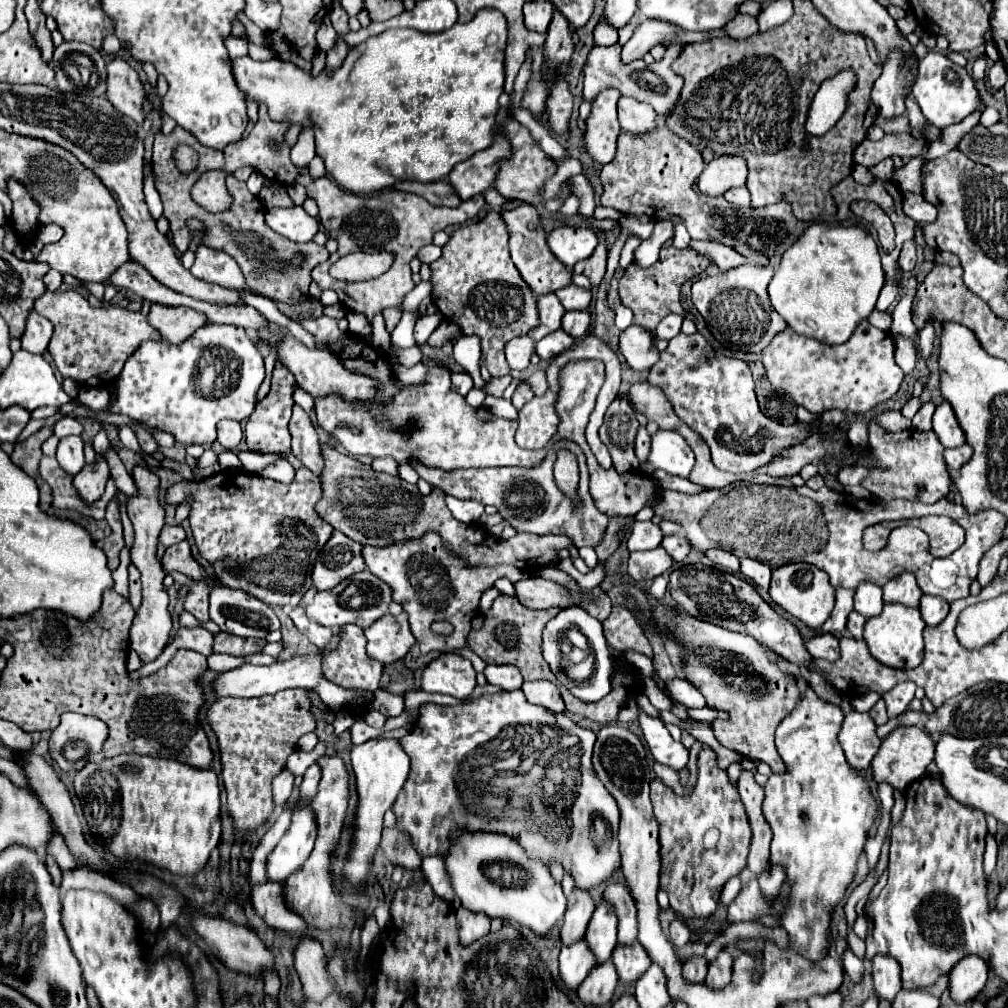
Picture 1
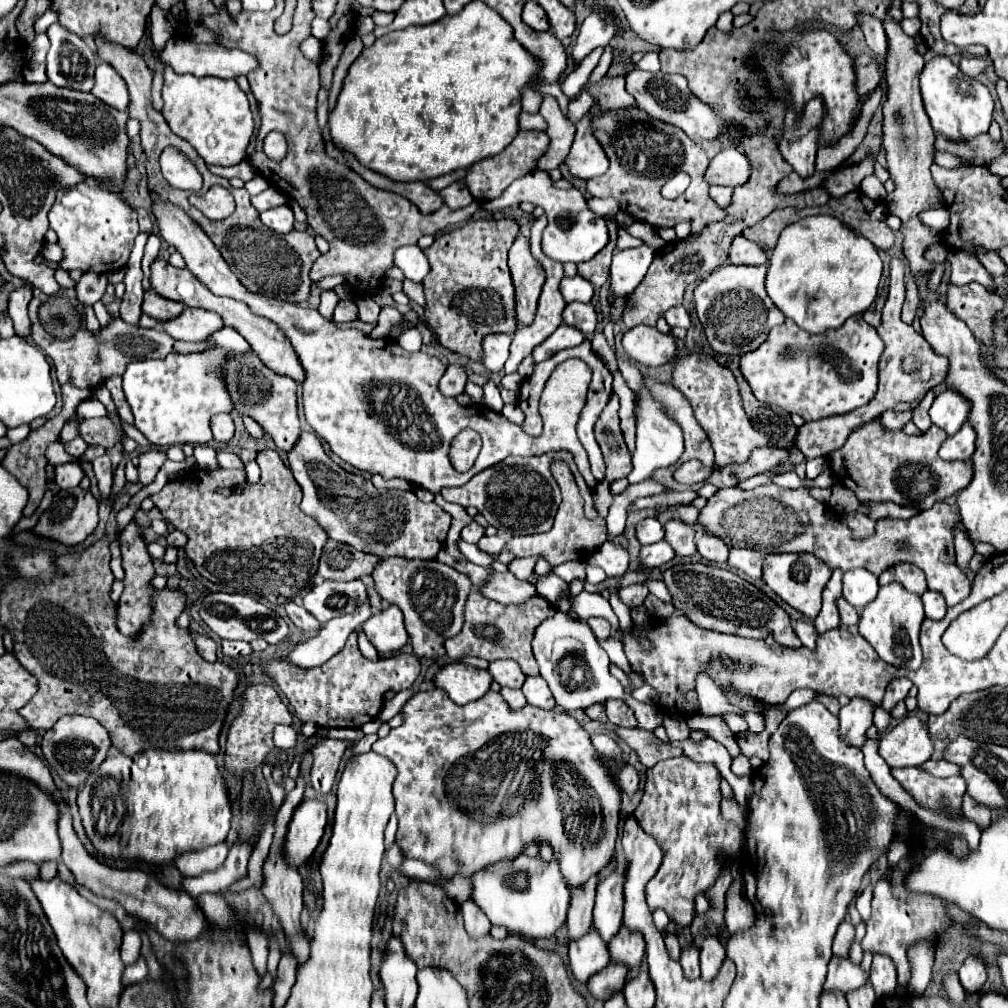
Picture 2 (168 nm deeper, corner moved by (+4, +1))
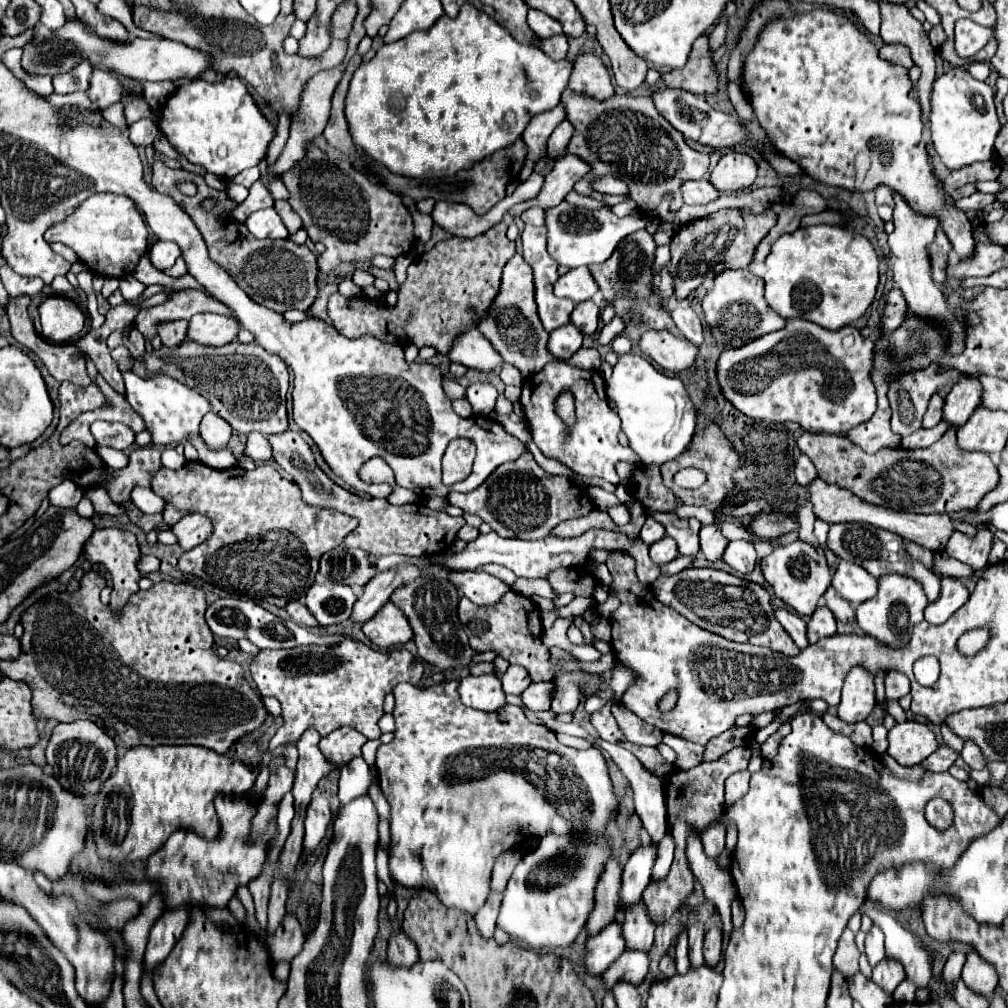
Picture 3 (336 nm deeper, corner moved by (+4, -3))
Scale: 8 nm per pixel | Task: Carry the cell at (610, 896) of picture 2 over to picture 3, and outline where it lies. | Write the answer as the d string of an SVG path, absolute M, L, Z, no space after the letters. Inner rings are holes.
M642 845L632 853L622 875L620 897L624 905L632 905L642 897L646 885L652 881L654 861L656 861L656 849L652 845Z

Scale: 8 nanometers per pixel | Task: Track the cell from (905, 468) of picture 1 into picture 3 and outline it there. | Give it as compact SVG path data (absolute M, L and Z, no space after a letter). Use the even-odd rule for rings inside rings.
M948 429L940 441L930 445L928 449L880 449L874 455L864 453L862 449L854 447L844 435L830 435L830 433L802 433L798 437L798 447L806 453L812 463L816 465L818 477L826 483L840 483L840 487L854 491L862 501L890 507L896 511L912 511L912 513L958 513L958 511L976 511L978 503L986 493L996 489L998 485L998 469L992 463L988 453L978 451L962 451L956 445L956 433Z

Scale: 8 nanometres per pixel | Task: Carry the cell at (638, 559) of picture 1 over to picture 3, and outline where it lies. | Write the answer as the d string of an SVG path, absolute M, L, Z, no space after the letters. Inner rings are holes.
M666 535L666 537L662 537L660 541L652 543L652 545L650 545L650 557L652 557L652 561L656 561L656 563L660 563L660 565L670 563L672 559L678 557L678 545L676 545L676 541Z

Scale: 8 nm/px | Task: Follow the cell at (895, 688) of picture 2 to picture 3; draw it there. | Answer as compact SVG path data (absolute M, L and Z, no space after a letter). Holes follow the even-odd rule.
M888 671L884 685L886 685L886 699L900 699L906 693L910 693L910 681L900 671Z

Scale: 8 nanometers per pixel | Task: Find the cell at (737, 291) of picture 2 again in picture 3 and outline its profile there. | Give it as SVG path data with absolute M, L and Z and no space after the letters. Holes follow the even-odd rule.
M726 269L718 273L714 279L714 287L702 301L702 307L708 325L712 325L714 329L714 337L720 343L728 343L732 347L742 347L756 337L778 331L786 325L786 319L770 309L764 299L764 281L752 275L748 269Z

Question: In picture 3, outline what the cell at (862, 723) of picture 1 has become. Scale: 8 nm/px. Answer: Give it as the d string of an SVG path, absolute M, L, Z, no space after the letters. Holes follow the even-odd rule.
M862 667L850 669L842 689L842 701L838 705L838 717L848 723L864 721L876 705L874 677Z

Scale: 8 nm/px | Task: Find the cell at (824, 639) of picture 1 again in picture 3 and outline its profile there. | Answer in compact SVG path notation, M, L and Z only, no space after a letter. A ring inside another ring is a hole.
M776 609L776 619L800 649L808 647L806 621L802 617L798 617L798 615L794 615L794 613L786 611L786 609Z

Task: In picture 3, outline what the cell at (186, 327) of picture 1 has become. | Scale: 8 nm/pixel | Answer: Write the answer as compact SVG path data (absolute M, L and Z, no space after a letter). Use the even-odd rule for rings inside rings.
M200 313L190 319L188 339L208 347L222 347L236 341L240 323L234 317L222 317L216 313Z

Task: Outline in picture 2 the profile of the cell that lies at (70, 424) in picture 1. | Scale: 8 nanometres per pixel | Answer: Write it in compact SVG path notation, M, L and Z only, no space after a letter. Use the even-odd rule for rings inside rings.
M108 417L102 419L84 419L78 423L78 435L88 443L88 445L102 445L102 447L112 447L114 443L120 441L120 433L112 425Z

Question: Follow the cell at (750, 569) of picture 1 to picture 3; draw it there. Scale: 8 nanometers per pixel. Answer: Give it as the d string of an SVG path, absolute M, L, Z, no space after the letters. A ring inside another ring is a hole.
M738 539L738 541L730 541L728 547L724 549L722 559L738 573L750 573L756 565L756 551L754 551L754 543L746 541L746 539Z

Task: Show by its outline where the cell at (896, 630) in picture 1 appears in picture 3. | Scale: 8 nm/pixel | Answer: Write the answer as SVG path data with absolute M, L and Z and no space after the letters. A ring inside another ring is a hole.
M890 573L878 579L876 597L856 607L856 621L864 633L878 639L880 643L890 645L890 647L902 647L908 643L912 635L912 627L924 619L926 605L928 605L928 599L926 599L922 585L918 585L918 581L912 581L912 577Z

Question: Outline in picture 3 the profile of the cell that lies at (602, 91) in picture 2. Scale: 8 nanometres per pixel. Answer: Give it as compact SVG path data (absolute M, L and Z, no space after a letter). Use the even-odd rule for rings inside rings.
M578 53L572 61L574 69L570 75L570 89L596 99L608 99L614 95L614 85L604 63L592 53Z

